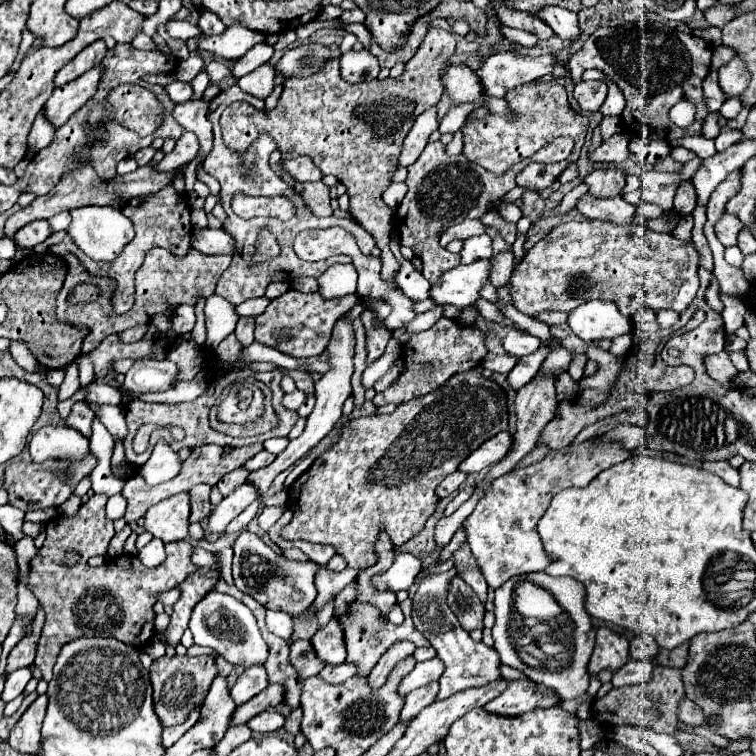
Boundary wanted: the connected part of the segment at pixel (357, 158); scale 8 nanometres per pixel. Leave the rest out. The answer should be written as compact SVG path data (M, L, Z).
M430 26L424 42L420 44L420 52L406 64L406 72L402 76L360 84L344 82L338 58L332 58L314 76L288 80L274 110L256 110L246 102L230 104L220 116L222 140L236 154L244 154L260 134L268 134L276 142L282 160L306 154L314 160L314 164L322 164L322 174L336 176L348 188L348 210L376 238L378 248L382 250L382 276L388 280L396 276L400 262L388 248L394 212L384 204L382 194L392 184L402 142L416 116L436 106L444 92L440 74L446 68L454 46L456 40L452 32Z

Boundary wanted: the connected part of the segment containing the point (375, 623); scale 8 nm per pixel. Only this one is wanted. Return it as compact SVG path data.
M352 604L350 610L340 616L346 630L346 648L348 648L348 662L354 662L354 666L358 666L358 674L370 674L370 670L376 666L378 658L394 644L394 642L402 642L402 640L410 640L416 646L430 646L430 642L426 642L426 638L422 638L422 634L418 634L418 630L414 630L412 618L406 618L400 626L394 626L390 622L380 622L380 612L372 606L362 606L362 604Z

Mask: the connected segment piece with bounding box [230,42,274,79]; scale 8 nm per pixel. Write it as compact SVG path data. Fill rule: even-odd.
M258 42L254 48L251 48L246 52L240 60L236 60L236 62L232 62L232 74L234 76L238 76L238 79L240 76L244 76L254 68L258 68L260 64L264 64L264 62L268 62L270 58L272 58L272 46L268 44L268 42Z

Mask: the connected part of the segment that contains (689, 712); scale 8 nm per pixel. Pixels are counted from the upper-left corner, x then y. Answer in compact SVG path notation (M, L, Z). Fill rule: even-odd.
M690 700L682 702L678 718L680 718L680 722L684 722L688 726L704 726L706 724L706 716L702 714L702 708L698 708L698 704L694 704Z

